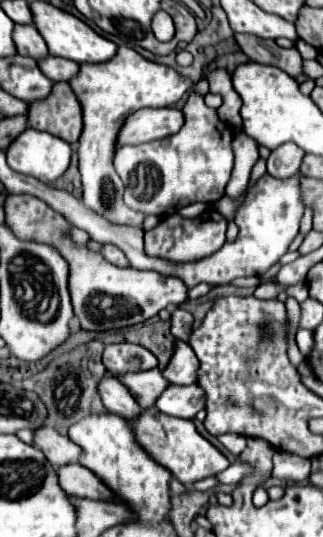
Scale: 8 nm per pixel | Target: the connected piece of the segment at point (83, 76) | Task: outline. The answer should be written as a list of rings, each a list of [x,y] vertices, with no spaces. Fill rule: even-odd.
[[[122,45],[118,47],[118,53],[106,61],[106,63],[82,63],[78,69],[78,75],[70,81],[70,87],[74,95],[78,95],[78,101],[82,103],[82,121],[84,129],[78,139],[78,159],[80,159],[80,173],[82,173],[82,187],[84,187],[84,205],[92,211],[100,213],[108,221],[116,225],[132,225],[142,227],[142,221],[146,215],[132,211],[122,201],[124,185],[114,169],[114,143],[116,135],[124,123],[124,119],[142,109],[142,107],[172,107],[176,105],[182,95],[192,87],[194,83],[182,75],[178,75],[172,67],[158,65],[152,61],[146,61],[142,55],[138,55],[134,49]]]

